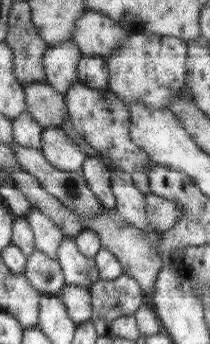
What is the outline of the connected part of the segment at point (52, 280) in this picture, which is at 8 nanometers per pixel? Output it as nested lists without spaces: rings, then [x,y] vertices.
[[[40,249],[29,256],[27,276],[46,296],[60,296],[69,284],[63,263]]]

